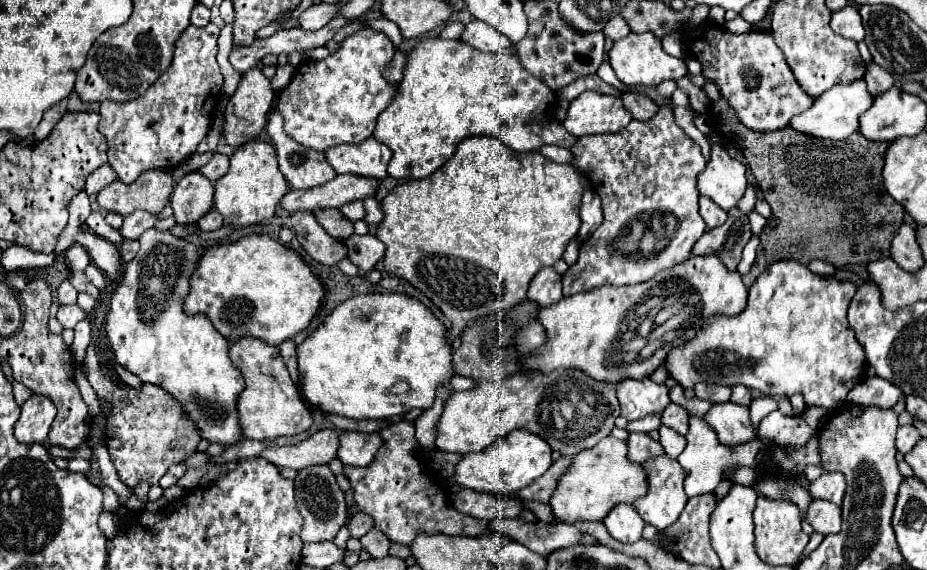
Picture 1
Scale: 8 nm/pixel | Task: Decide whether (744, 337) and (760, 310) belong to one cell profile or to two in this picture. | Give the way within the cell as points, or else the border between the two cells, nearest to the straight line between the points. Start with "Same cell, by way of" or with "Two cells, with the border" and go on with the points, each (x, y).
Same cell, by way of (748, 320)

